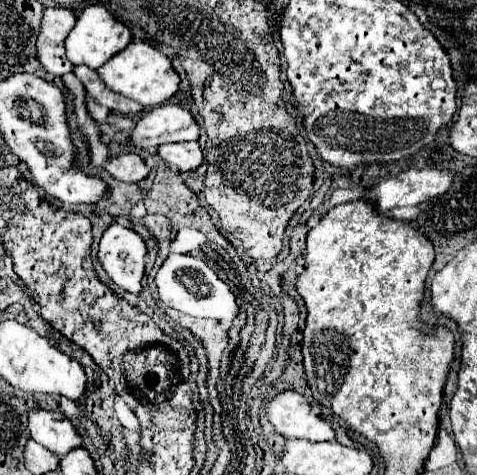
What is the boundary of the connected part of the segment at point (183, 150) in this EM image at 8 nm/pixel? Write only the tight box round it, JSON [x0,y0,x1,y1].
[158,141,204,171]

